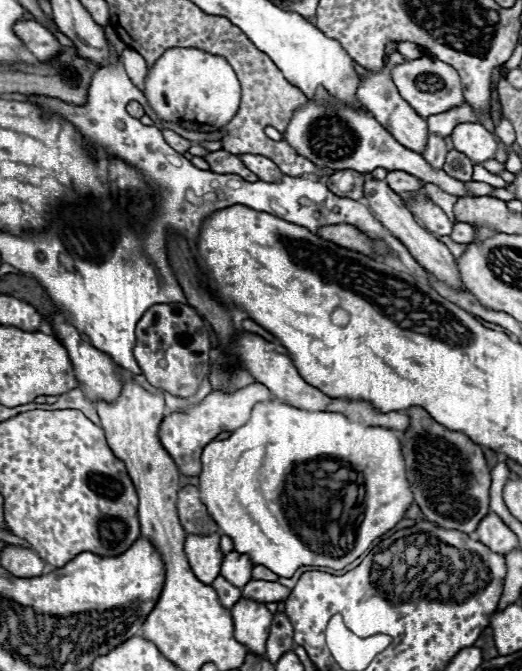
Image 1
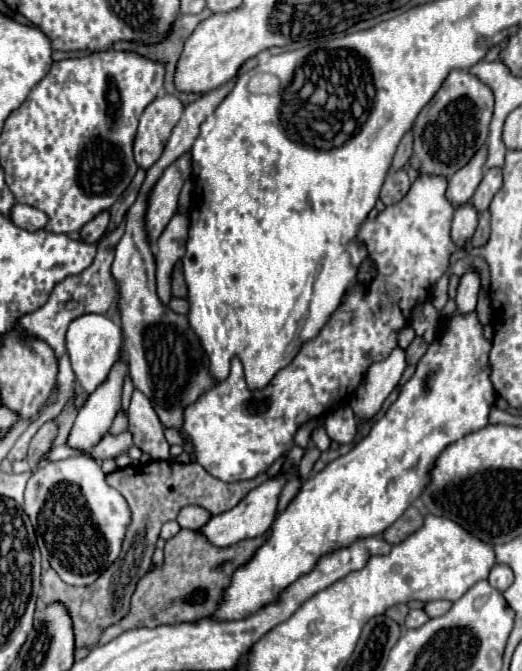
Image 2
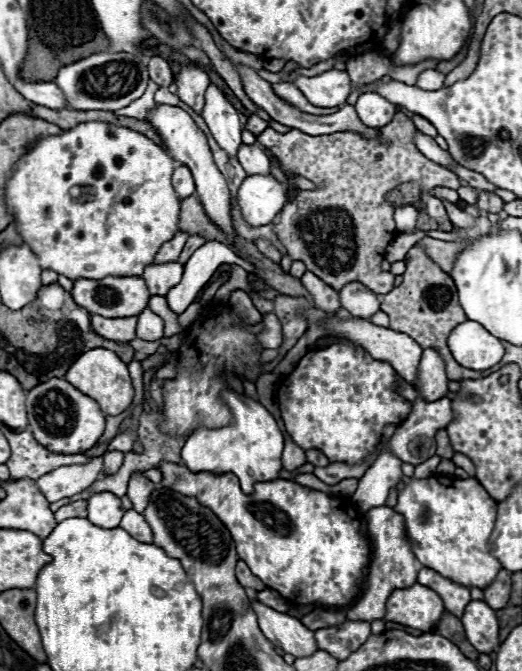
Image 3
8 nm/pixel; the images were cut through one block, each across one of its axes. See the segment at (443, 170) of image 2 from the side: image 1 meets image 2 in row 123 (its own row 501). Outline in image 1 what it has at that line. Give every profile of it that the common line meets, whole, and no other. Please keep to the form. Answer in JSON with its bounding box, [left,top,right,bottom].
[398,408,490,534]

